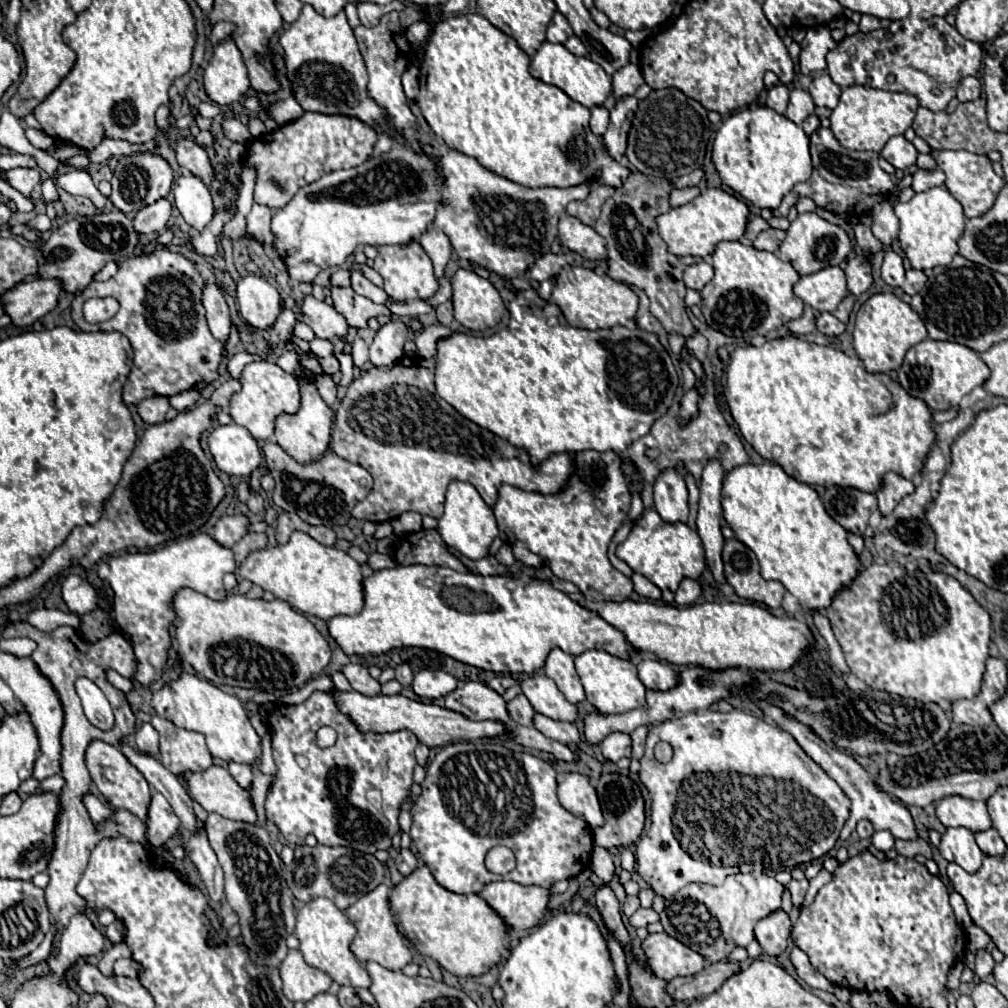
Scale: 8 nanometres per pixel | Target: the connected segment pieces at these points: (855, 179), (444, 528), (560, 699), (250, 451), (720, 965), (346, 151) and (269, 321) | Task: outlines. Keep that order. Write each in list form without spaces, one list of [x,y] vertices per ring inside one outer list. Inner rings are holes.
[[[817,128],[809,138],[811,138],[813,164],[817,164],[813,170],[813,176],[807,182],[795,184],[795,188],[781,200],[779,208],[773,210],[773,216],[787,216],[789,208],[801,196],[811,198],[817,206],[829,212],[853,214],[853,216],[863,216],[873,208],[873,204],[889,198],[893,186],[897,184],[897,178],[879,168],[877,152],[853,152],[843,148],[829,128]]]
[[[453,480],[447,488],[447,500],[445,500],[445,512],[439,518],[437,532],[443,536],[445,544],[461,552],[469,560],[485,558],[489,552],[489,546],[493,538],[497,536],[497,522],[493,516],[491,506],[485,504],[485,500],[479,496],[473,484]]]
[[[545,674],[527,676],[519,682],[519,686],[537,712],[563,722],[577,720],[577,708],[559,692],[557,684]]]
[[[217,426],[209,432],[207,444],[215,466],[229,476],[249,476],[255,468],[261,466],[263,452],[243,426]]]
[[[707,962],[705,968],[693,976],[677,976],[667,982],[665,992],[673,1000],[695,1000],[699,996],[707,996],[727,980],[727,976],[733,976],[739,972],[739,964],[733,962]]]
[[[305,112],[297,120],[287,122],[273,132],[267,132],[259,138],[251,138],[245,144],[245,158],[237,164],[225,166],[225,182],[239,190],[243,168],[253,166],[257,176],[253,190],[255,202],[269,206],[271,210],[279,210],[295,196],[299,188],[319,180],[323,174],[363,164],[371,156],[375,142],[377,132],[367,128],[361,120]]]
[[[255,274],[237,282],[237,306],[243,320],[255,328],[271,328],[281,312],[281,296],[273,284]]]

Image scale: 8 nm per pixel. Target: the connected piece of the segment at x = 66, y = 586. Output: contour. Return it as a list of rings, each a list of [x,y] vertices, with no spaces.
[[[69,574],[63,582],[63,600],[71,612],[83,616],[97,608],[99,596],[93,584],[77,574]]]

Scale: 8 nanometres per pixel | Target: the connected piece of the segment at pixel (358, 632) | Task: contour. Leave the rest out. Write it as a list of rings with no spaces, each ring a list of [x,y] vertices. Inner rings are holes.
[[[411,564],[411,566],[395,566],[395,568],[387,568],[387,570],[377,570],[373,572],[371,576],[367,576],[363,580],[363,594],[365,594],[365,604],[363,604],[363,610],[355,616],[333,616],[329,622],[327,622],[327,628],[329,628],[329,634],[333,636],[333,640],[341,646],[341,650],[347,654],[347,656],[353,656],[353,654],[373,654],[373,656],[381,656],[393,648],[429,648],[429,650],[435,650],[435,652],[441,652],[441,654],[447,654],[463,664],[469,664],[469,666],[475,666],[475,668],[481,668],[481,670],[493,670],[493,672],[501,672],[501,674],[521,674],[521,672],[535,672],[539,670],[543,664],[545,664],[545,658],[547,654],[553,650],[553,648],[561,648],[563,652],[567,654],[583,654],[585,650],[591,650],[591,648],[597,648],[597,650],[605,650],[613,656],[619,656],[619,658],[629,658],[629,644],[623,640],[623,636],[619,636],[619,632],[615,632],[615,628],[611,628],[611,624],[607,624],[605,620],[599,620],[599,616],[595,616],[595,612],[587,612],[587,608],[579,608],[579,604],[575,604],[565,592],[561,590],[555,590],[549,582],[539,582],[539,580],[529,580],[529,582],[523,582],[519,578],[507,578],[507,576],[481,576],[481,574],[461,574],[461,572],[455,572],[451,568],[441,568],[441,566],[423,566],[423,564]]]

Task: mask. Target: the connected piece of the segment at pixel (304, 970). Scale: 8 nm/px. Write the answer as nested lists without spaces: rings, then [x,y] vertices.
[[[289,950],[281,968],[283,994],[291,1002],[307,1002],[313,996],[327,992],[331,986],[331,976],[309,966],[299,950]]]

